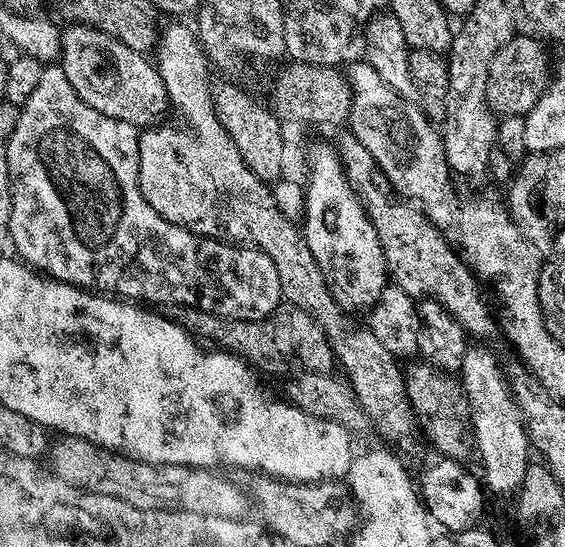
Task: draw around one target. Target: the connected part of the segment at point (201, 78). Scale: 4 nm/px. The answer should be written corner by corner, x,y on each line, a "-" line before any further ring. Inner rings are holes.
168,22
164,24
159,40
154,49
154,63
162,82
166,86
168,103
180,115
177,124
161,123
159,126
145,128
140,132
138,142
138,182
142,190
142,198
166,222
174,222
174,226
182,226
199,236
209,236
211,240
222,240
251,246
259,252
264,252
274,262
274,270
278,270
278,282
280,283
280,295
285,301
298,310
306,310
318,326
326,334
326,338
332,347
332,354
337,365
344,367
343,375
348,384
354,390
356,400
362,406
362,410
368,415
371,425
377,428
392,444
401,448
401,453
408,452
418,440
418,425
416,416
406,394
406,382
401,361
374,334
369,330
367,323
360,324
355,315
347,312
338,302
334,302
334,294
330,294
330,286
326,286
326,278
322,278
322,270
318,270
318,262
314,262
314,254
310,254
310,246
306,246
306,238
303,231
280,209
278,201
272,197
273,189
264,181
257,178
248,169
246,162
242,162
242,154
238,146
234,146
234,138
226,132
226,126
216,113
216,107
212,101
213,81
208,81
210,73
210,61
204,54
204,47
200,44
199,35
192,32
184,25
184,22

